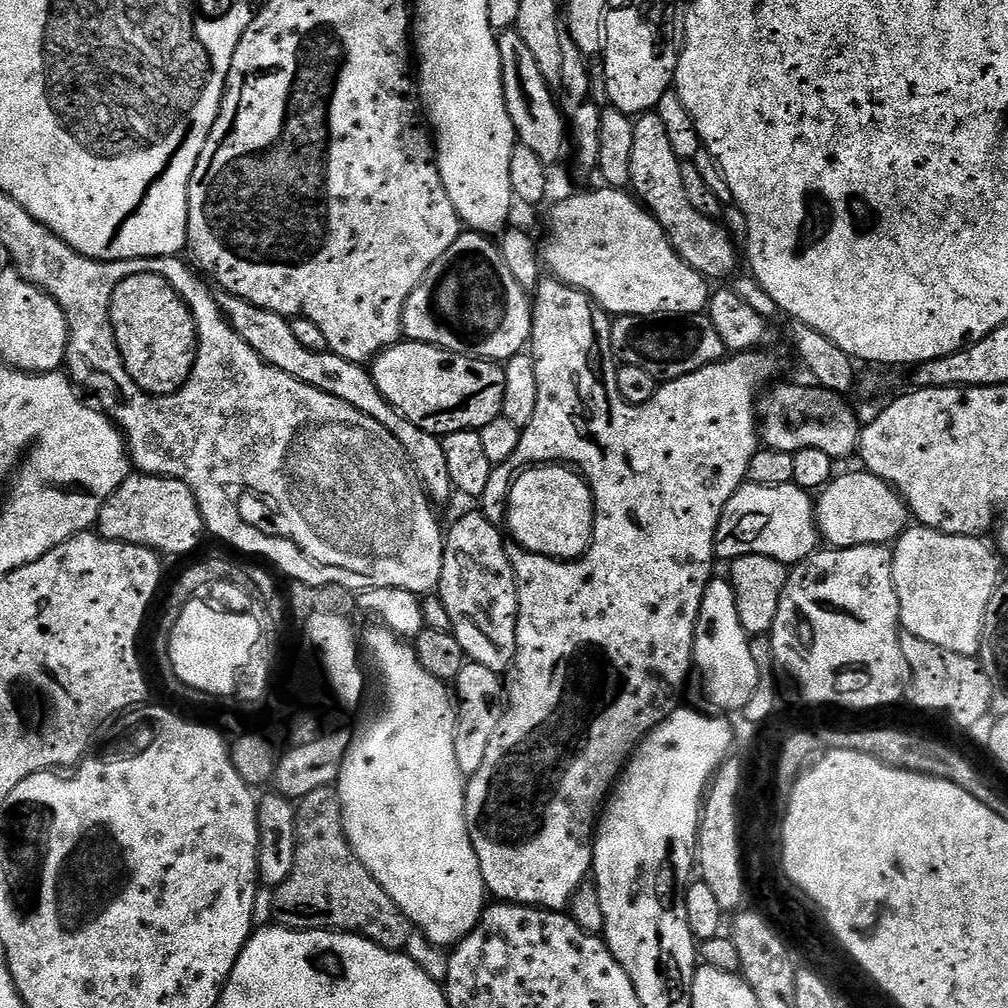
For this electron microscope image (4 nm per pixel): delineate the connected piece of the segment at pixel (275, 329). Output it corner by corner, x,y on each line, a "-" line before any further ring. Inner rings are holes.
227,294
219,297
220,309
228,317
232,329
238,333
248,345
262,357
270,366
282,370
282,374
290,374
290,378
298,378
298,382
306,382
306,386
314,386
314,390
322,390
322,394
330,394
342,398
354,410
358,410
366,418
374,418
378,426
386,426
398,442
402,442
402,450
406,450
408,463
425,493
433,501
448,500
454,496
450,482
450,473
446,466
446,453
442,451
442,439
434,434
426,434
426,430
418,430
410,418
406,418
386,398
372,378
371,371
365,365
355,364
338,354
329,352
312,352
294,338
291,323
285,317
262,310
245,300

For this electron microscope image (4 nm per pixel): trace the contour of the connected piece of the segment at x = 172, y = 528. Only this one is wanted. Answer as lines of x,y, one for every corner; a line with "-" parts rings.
129,474
122,486
118,486
115,494
104,503
100,511
98,532
106,540
151,548
165,557
184,556
194,551
200,539
206,536
198,502
186,482
178,482
169,476
143,474

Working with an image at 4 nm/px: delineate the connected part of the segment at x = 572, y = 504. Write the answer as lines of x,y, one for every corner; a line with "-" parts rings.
535,465
512,482
505,505
505,525
509,537
528,552
555,560
583,556
593,536
592,491
579,473
565,465

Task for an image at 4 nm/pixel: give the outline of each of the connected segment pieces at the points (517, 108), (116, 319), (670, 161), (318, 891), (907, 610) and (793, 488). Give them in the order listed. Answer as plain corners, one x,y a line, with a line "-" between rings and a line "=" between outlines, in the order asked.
504,30
499,33
496,41
500,55
500,77
504,87
506,110
510,114
510,122
514,122
516,139
525,144
542,162
549,166
554,162
562,148
562,140
566,138
566,121
560,113
560,105
548,80
542,78
534,56
526,47
526,42
514,30
=
131,275
111,296
111,326
123,365
149,396
169,396
189,380
196,361
197,328
179,291
158,275
=
655,110
635,117
632,125
633,145
630,146
630,188
641,204
652,213
664,229
672,249
709,281
715,282
728,276
736,268
736,248
724,241
724,232
716,225
715,219
698,214
686,198
682,186
681,160
670,150
666,128
=
335,787
319,788
306,794
296,808
296,853
294,854
294,870
290,870
290,878
275,889
277,925
308,932
312,928
322,928
330,932
350,932
364,936
389,950
404,950
408,940
414,934
414,925
398,910
398,906
382,890
382,886
366,870
363,862
356,857
348,845
348,835
344,833
344,815
340,805
340,794
=
912,526
900,533
892,548
890,588
898,594
904,632
922,638
922,642
942,646
942,650
979,657
990,598
1002,582
1001,557
984,542
979,536
951,536
923,526
=
745,482
726,502
716,530
717,561
731,562
739,556
762,554
795,566
818,548
814,500
797,484
758,486

